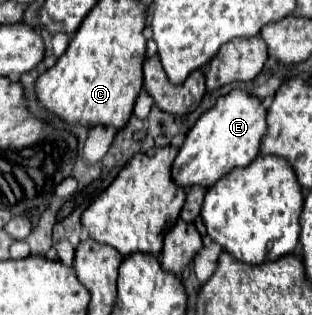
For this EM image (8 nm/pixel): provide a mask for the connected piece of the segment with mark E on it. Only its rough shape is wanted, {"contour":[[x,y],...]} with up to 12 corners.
{"contour":[[241,90],[189,130],[171,168],[211,188],[257,158],[265,108]]}

